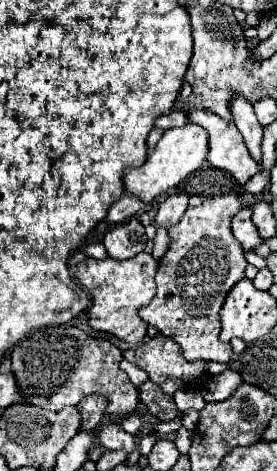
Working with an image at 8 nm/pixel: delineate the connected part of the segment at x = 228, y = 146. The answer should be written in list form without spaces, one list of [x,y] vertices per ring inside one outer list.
[[[192,110],[190,122],[200,124],[208,132],[208,162],[214,168],[230,172],[240,184],[246,184],[260,170],[258,162],[252,160],[242,134],[232,122],[206,110]]]

